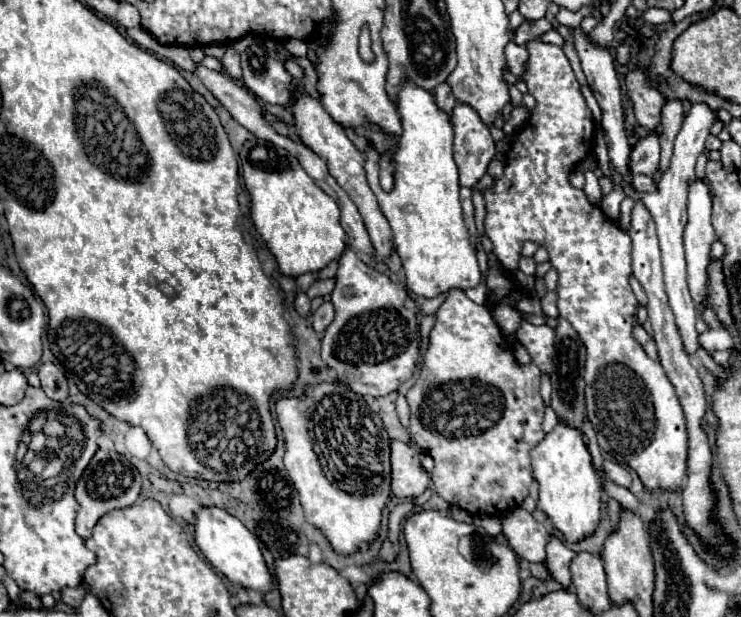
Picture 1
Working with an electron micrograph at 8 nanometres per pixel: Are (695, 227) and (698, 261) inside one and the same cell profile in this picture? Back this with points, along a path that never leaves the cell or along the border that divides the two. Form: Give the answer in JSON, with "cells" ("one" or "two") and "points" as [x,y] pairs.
{"cells":"one","points":[[689,249]]}

